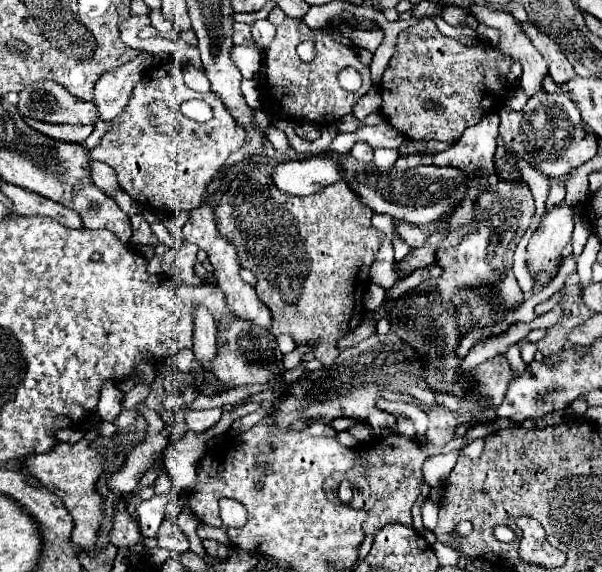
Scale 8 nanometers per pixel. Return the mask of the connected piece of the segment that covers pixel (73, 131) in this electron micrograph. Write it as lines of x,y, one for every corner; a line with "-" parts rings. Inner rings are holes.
32,120
26,122
30,128
34,128
36,132
48,136
48,138
54,138
58,142
76,142
76,144
82,144
90,134
92,134
92,124
86,124
86,126
58,126
58,124
46,124
46,122
38,122
38,120

